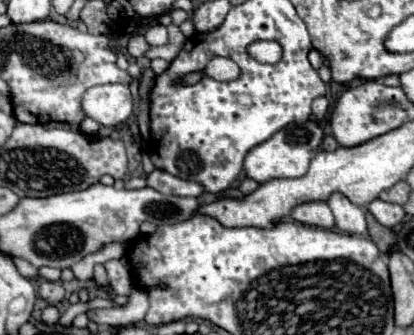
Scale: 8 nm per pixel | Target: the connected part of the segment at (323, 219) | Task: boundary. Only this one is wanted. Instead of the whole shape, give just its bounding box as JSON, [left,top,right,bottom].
[292,201,334,229]

